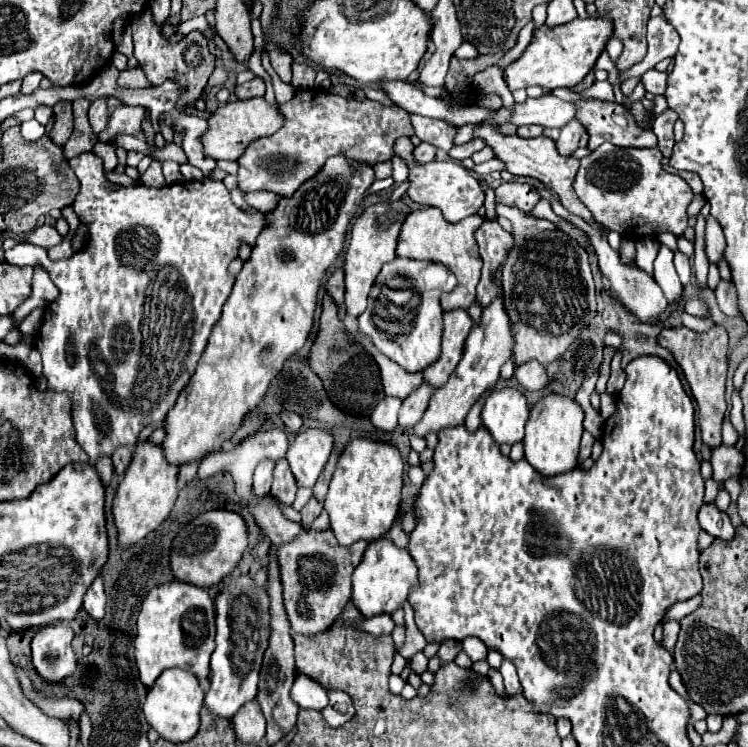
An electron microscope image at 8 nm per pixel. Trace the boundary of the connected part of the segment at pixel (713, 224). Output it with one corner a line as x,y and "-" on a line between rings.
709,216
707,218
707,230
705,230
705,244
707,244
707,256
709,256
709,262
719,262
723,258
723,252
725,252
725,236
723,236
723,228
721,224

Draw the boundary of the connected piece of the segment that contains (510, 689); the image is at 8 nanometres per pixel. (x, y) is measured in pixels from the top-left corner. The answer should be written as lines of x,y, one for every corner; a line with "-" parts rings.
503,660
499,672
503,674
503,682
505,682
505,692
509,696
513,694
519,694
521,692
521,684
519,684
519,676
517,676
517,670
513,668
513,662
511,660

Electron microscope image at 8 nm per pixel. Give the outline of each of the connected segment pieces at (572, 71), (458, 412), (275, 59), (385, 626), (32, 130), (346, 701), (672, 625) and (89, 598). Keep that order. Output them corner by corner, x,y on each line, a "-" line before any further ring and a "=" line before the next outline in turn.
575,18
557,28
549,28
547,24
543,24
533,32
533,38
525,52
507,68
503,68
503,78
509,90
515,92
529,86
539,86
543,90
573,88
595,66
607,40
611,38
611,30
613,24
609,18
=
501,290
497,294
497,298
489,304
489,308
483,308
481,320
471,328
469,338
465,340
465,348
463,348
463,356
457,364
457,368
453,370
453,374
449,376
447,384
441,386
429,400
429,408
425,412
425,416
421,418
421,422
415,424
413,434
423,438
429,432
439,432
441,428
453,428
453,426
461,426
465,422
465,416
469,412
469,408
487,392
491,390
497,380
499,380
499,370
501,366
513,358
513,330
509,324
509,314
505,312
505,304
501,300
=
267,38
267,50
269,50
269,56
271,56
271,66
275,68
275,72
279,74
279,78
283,82
291,82
291,56
281,52
279,48
275,48
269,38
=
381,614
381,616
359,622
357,628
365,630
365,632
369,632
373,636
385,636
385,634
391,634
395,630
395,622
393,622
393,618
389,614
=
29,120
21,124
21,134
25,136
25,140
37,140
45,134
45,126
39,124
37,120
=
329,690
329,704
325,706
325,710
321,714
323,714
325,722
331,728
343,726
355,714
351,696
347,692
343,692
343,690
=
675,620
665,622
663,624
663,648
673,652
675,642
677,642
677,634
679,634
679,622
675,622
=
97,576
83,598
83,608
95,618
101,620
105,614
105,592
103,592
103,578

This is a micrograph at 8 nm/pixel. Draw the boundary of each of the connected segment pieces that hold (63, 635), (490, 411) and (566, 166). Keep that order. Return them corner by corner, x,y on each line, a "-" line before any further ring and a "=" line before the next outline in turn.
63,622
43,626
35,634
31,642
33,666
45,680
55,682
73,674
77,664
77,658
71,648
73,636
73,628
=
495,388
483,406
481,422
497,444
515,444
523,440
529,406
523,392
515,388
=
481,126
475,130
475,136
483,138
495,152
497,158
501,158
505,164
507,164
507,170
511,174
519,174
519,176
531,176
531,178
537,178
541,180
547,188
553,188
557,194
559,194
559,202
575,216
583,218
587,224
593,224
593,228
601,228
591,216
589,216
589,210
581,204
581,200
577,200
577,194
573,192
573,180
575,180
575,174
577,174
577,168
579,168
579,160
575,158
567,158
567,156
561,156
555,146
553,146
553,140
551,138
545,138
545,136
537,136
537,138
519,138
519,136
503,136
499,134
495,128
491,126

